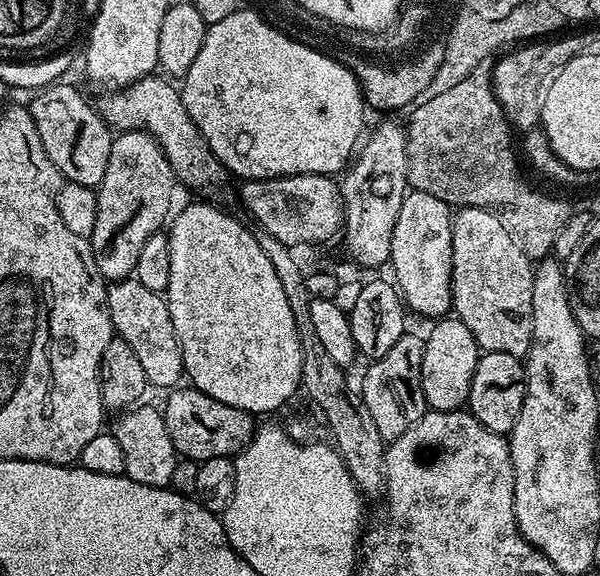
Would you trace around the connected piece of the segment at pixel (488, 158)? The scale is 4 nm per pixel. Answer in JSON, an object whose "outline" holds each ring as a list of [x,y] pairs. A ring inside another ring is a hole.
{"outline":[[[491,61],[480,62],[468,78],[429,102],[418,104],[410,114],[410,121],[404,124],[407,185],[455,209],[486,208],[512,234],[512,242],[524,250],[530,261],[547,259],[553,253],[556,234],[564,230],[576,208],[566,200],[537,192],[518,173],[518,160],[510,149],[512,125],[494,93]]]}

